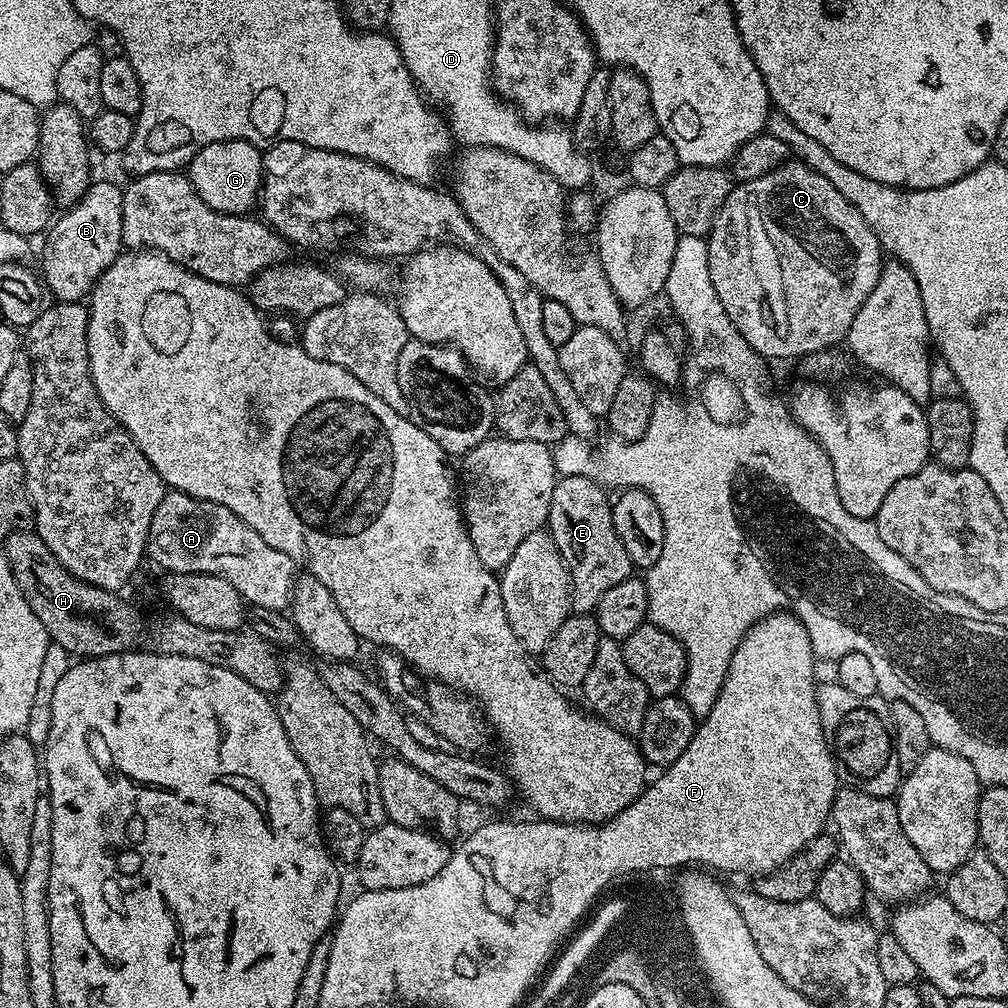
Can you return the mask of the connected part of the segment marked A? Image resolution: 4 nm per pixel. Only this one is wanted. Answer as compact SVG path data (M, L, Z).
M175 490L165 491L162 502L158 502L158 510L154 510L154 518L148 527L147 555L152 556L156 564L164 567L165 573L185 572L186 574L214 574L224 576L238 590L249 605L266 608L275 612L284 612L292 599L292 587L296 585L298 575L297 561L291 560L282 550L274 550L258 530L250 530L238 514L226 510L226 506L215 504L209 500L195 500L190 494Z

